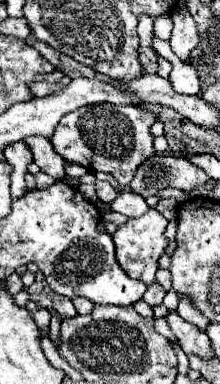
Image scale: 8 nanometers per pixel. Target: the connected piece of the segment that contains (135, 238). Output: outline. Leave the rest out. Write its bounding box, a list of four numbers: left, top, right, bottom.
[113,208,167,286]

